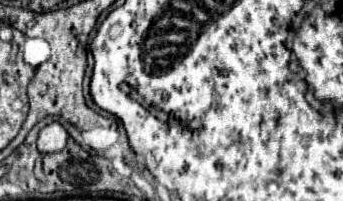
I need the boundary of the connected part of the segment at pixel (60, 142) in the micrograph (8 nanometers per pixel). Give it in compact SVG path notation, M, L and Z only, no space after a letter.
M60 123L46 125L38 135L38 151L40 153L58 153L66 147L68 133Z

